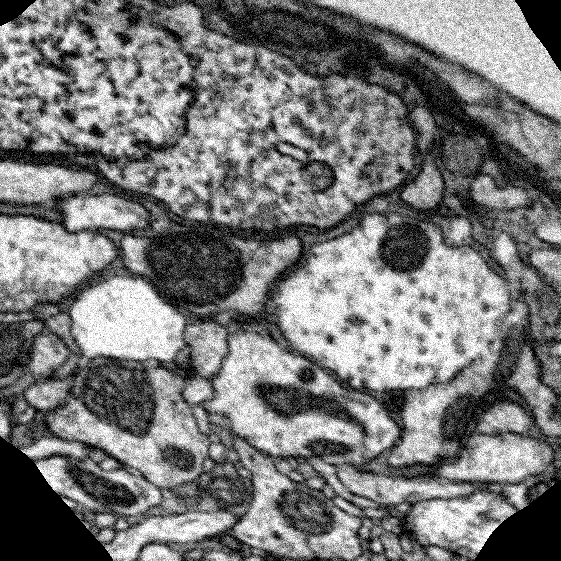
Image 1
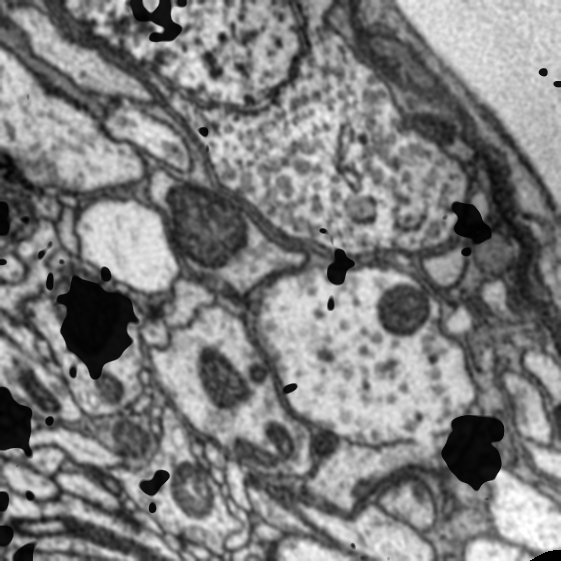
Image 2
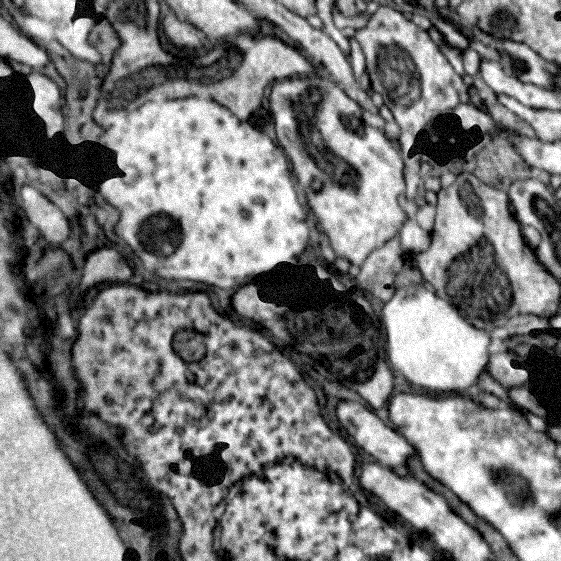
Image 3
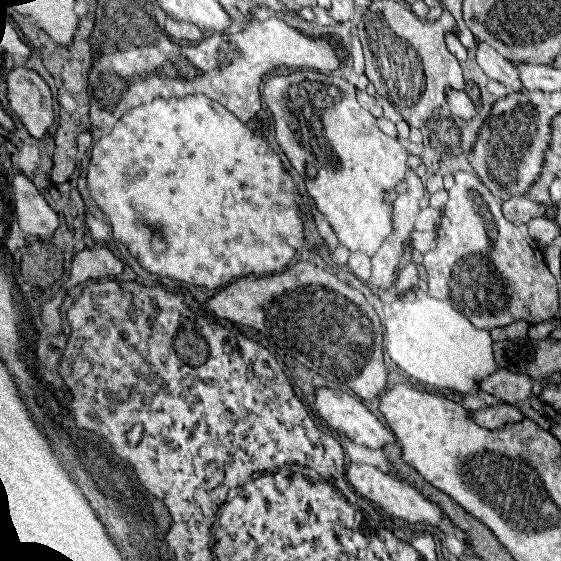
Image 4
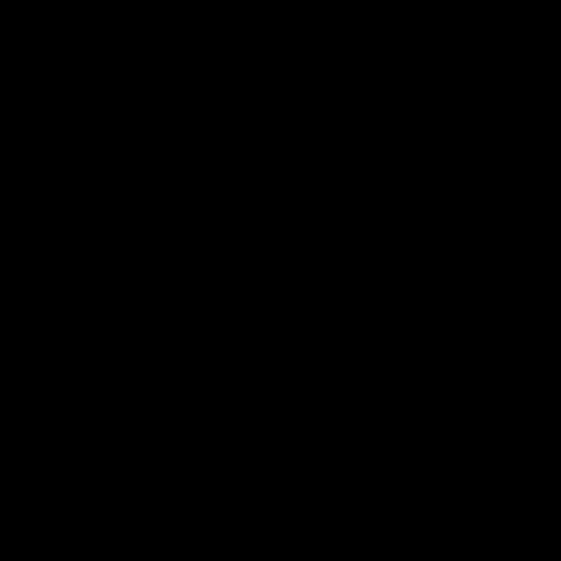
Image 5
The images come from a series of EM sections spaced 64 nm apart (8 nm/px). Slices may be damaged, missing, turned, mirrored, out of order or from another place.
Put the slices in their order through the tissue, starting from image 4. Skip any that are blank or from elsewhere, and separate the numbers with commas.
4, 3, 1, 2

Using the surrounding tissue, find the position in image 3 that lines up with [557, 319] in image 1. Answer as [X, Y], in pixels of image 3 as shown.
[81, 85]

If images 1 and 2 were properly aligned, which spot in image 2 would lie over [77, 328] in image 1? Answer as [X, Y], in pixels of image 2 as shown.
[79, 226]

